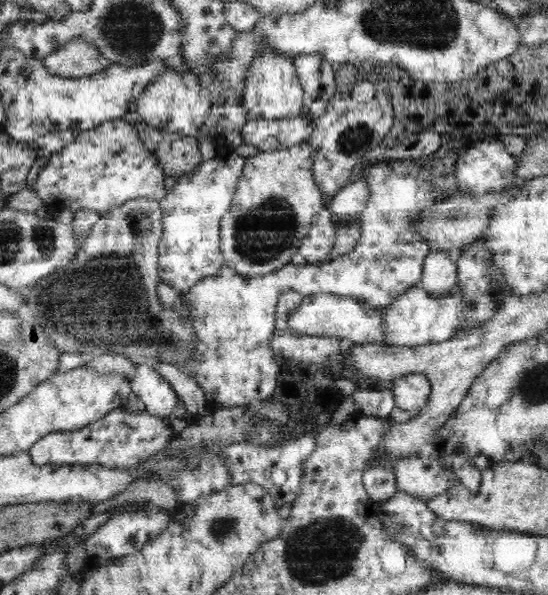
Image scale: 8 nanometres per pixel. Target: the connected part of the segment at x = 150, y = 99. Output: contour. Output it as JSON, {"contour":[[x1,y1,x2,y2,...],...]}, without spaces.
{"contour":[[164,69,137,99,136,116,142,124,174,132,181,136,199,138,204,133,204,119,210,109,208,90,200,85,198,77,192,73,184,73,181,69]]}

